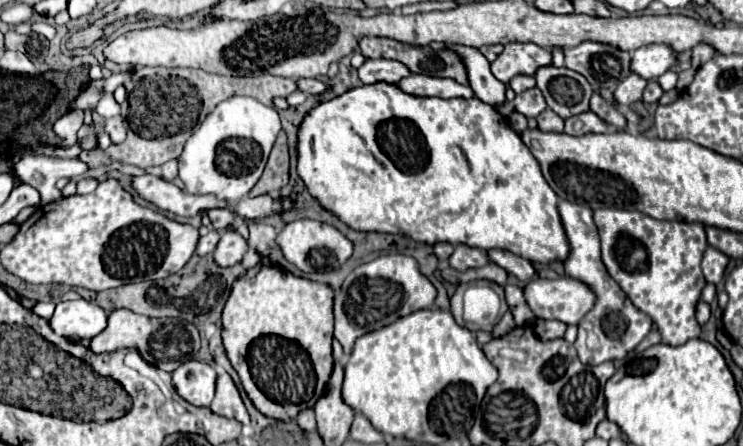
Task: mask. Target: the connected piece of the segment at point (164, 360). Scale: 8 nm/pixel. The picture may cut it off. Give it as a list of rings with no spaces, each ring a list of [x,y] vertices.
[[[116,309],[108,317],[108,327],[90,341],[90,349],[94,353],[106,353],[128,347],[138,349],[140,355],[154,367],[172,373],[200,351],[200,335],[192,323],[186,323],[182,319],[152,319],[152,317],[136,315],[128,309]]]

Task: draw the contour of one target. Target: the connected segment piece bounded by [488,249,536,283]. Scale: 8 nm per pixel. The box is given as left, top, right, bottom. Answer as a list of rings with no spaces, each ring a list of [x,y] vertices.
[[[492,249],[492,251],[488,251],[488,257],[490,257],[490,261],[494,261],[500,267],[504,267],[508,273],[516,275],[524,283],[536,277],[536,271],[534,271],[532,263],[528,259],[522,259],[522,257],[514,255],[514,253],[510,253],[510,251]]]

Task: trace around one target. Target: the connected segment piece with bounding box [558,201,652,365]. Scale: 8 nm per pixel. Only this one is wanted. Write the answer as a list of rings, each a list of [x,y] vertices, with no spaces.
[[[560,201],[558,211],[560,211],[560,217],[562,217],[562,225],[566,229],[566,237],[568,237],[570,247],[572,247],[568,259],[564,261],[566,275],[574,277],[578,281],[584,281],[598,295],[594,309],[584,317],[584,321],[594,323],[594,333],[598,337],[598,349],[588,349],[586,329],[584,329],[584,323],[580,323],[578,325],[580,327],[578,329],[578,339],[574,341],[578,357],[584,365],[600,365],[604,361],[624,359],[650,333],[652,319],[646,313],[642,313],[640,309],[636,309],[630,303],[630,299],[626,297],[626,293],[618,287],[618,283],[614,279],[610,279],[610,275],[606,273],[606,267],[600,259],[600,239],[598,239],[598,229],[594,227],[594,221],[592,221],[592,209],[586,207],[586,205],[570,203],[570,201]]]

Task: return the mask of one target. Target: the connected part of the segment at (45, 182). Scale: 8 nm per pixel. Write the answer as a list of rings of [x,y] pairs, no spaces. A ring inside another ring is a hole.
[[[24,153],[20,161],[14,165],[14,171],[20,177],[20,181],[32,185],[42,195],[44,205],[63,197],[62,191],[56,187],[56,182],[60,177],[68,177],[76,181],[84,177],[88,169],[90,167],[78,157],[60,159],[60,157],[32,155],[32,153]]]

